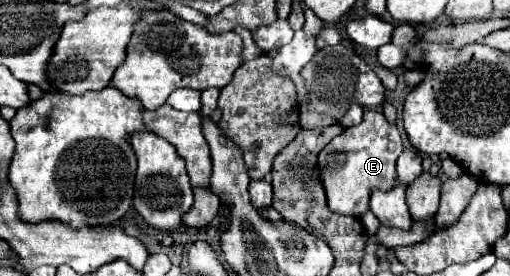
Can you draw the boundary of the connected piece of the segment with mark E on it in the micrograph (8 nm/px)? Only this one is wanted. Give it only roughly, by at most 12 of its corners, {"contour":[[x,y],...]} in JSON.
{"contour":[[365,109],[317,155],[333,213],[397,183],[401,135]]}

